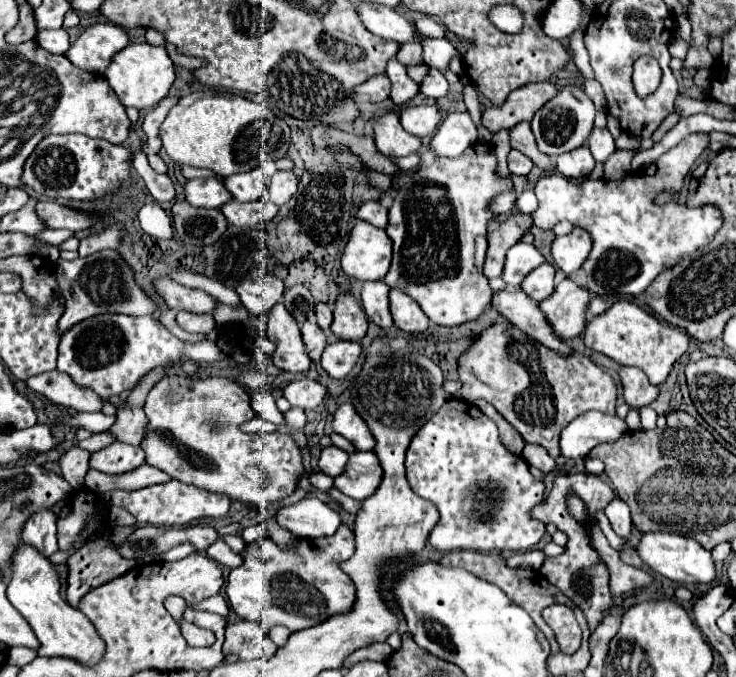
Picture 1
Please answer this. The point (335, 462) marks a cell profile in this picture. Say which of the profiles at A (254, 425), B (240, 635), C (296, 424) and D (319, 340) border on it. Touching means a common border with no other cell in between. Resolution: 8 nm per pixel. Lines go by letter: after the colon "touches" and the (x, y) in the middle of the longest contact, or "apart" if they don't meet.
A: apart
B: apart
C: apart
D: apart

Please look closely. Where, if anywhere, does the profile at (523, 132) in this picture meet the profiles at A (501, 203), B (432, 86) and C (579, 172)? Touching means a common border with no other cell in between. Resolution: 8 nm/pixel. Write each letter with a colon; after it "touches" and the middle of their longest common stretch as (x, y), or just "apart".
A: apart
B: apart
C: touches (555, 165)

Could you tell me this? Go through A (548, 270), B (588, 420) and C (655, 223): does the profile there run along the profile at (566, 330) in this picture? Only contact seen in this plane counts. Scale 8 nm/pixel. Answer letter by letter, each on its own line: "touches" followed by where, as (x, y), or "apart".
A: touches (548, 296)
B: apart
C: touches (589, 291)

